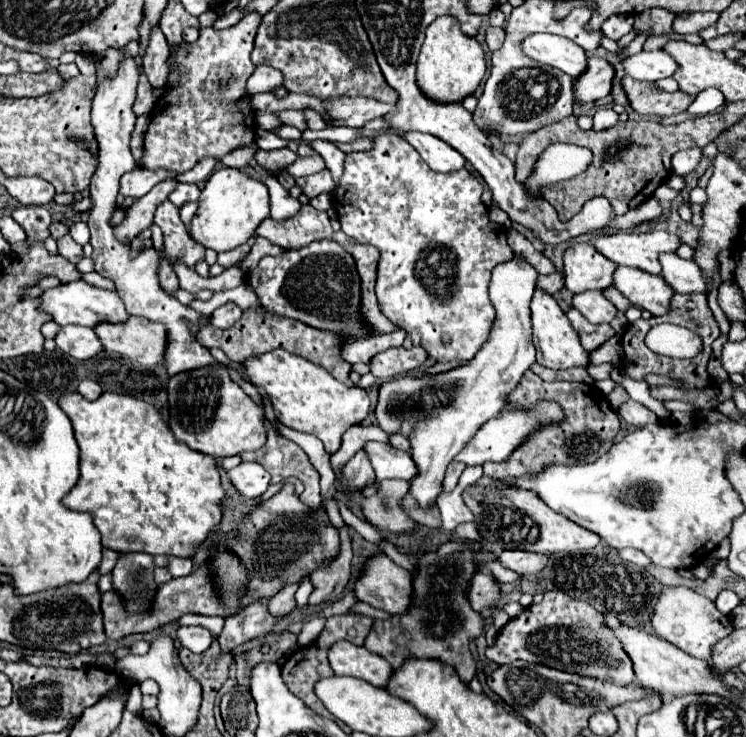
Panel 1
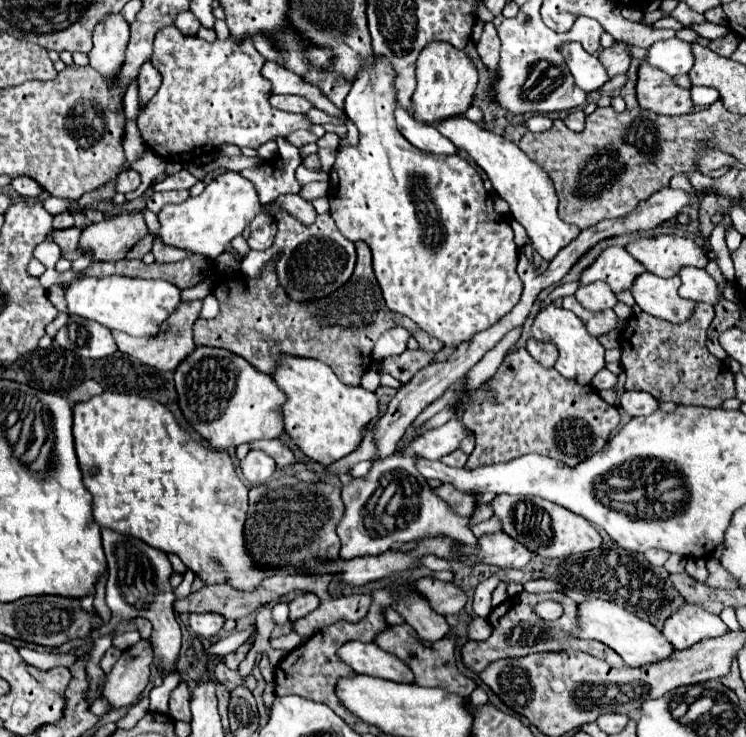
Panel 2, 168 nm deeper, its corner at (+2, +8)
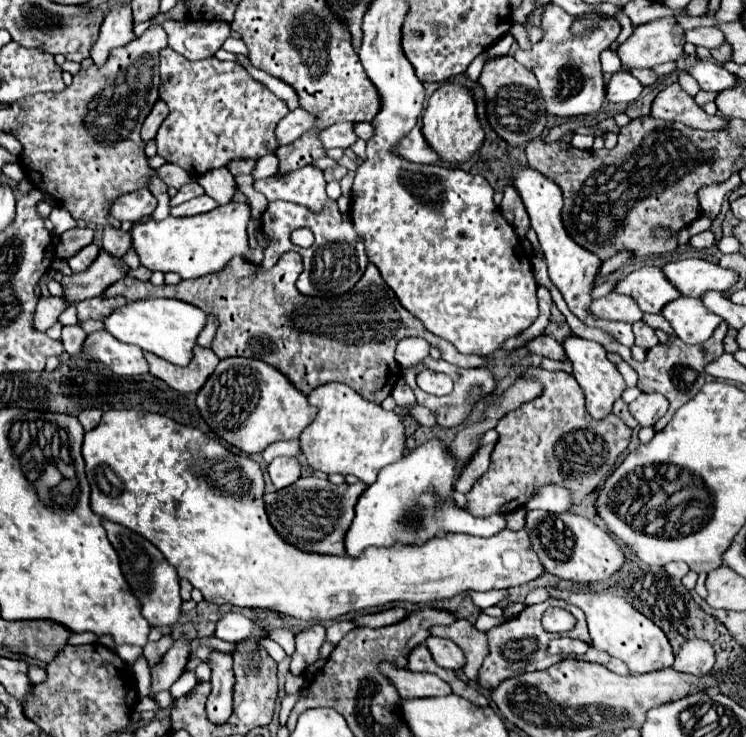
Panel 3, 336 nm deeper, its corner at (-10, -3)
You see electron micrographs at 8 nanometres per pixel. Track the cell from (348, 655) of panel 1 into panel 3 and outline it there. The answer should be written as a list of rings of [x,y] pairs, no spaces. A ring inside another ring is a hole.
[[[380,663],[378,671],[392,681],[398,693],[404,699],[414,697],[436,697],[436,695],[450,695],[452,689],[440,677],[432,673],[416,673],[406,667],[398,667],[394,663]]]

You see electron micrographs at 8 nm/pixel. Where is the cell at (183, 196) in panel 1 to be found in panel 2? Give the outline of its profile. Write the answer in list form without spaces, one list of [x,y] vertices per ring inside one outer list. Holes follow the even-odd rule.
[[[180,170],[178,174],[172,174],[172,176],[166,176],[162,182],[158,182],[154,186],[154,190],[184,190],[184,188],[192,188],[198,180],[188,172],[188,170]]]

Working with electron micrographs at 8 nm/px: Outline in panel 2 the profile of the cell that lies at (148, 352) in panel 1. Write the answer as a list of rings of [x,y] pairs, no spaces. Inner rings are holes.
[[[200,300],[180,302],[178,310],[168,318],[166,328],[160,334],[152,336],[152,338],[134,338],[134,336],[128,336],[126,332],[114,332],[114,340],[118,344],[118,350],[128,354],[128,356],[132,356],[132,358],[136,358],[136,360],[140,360],[146,366],[156,368],[156,370],[164,370],[166,372],[166,370],[178,368],[178,364],[196,350],[196,344],[192,340],[192,326],[198,320],[200,308],[202,308]]]

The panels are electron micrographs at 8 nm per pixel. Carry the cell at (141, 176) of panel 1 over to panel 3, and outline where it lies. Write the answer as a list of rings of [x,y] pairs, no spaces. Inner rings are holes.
[[[140,189],[116,199],[116,203],[112,203],[112,215],[120,221],[134,223],[144,215],[150,217],[154,207],[156,207],[156,197],[148,189]]]

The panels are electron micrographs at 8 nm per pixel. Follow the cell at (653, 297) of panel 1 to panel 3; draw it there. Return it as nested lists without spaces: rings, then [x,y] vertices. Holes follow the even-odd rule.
[[[680,295],[678,299],[666,303],[660,315],[670,323],[674,333],[688,345],[702,343],[718,327],[718,315],[704,309],[700,299]]]

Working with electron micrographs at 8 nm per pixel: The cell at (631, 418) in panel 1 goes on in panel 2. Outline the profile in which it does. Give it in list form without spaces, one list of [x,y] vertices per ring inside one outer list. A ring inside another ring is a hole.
[[[632,390],[632,392],[624,392],[620,396],[622,408],[624,412],[628,412],[630,416],[650,416],[654,410],[658,410],[658,400],[642,390]]]

